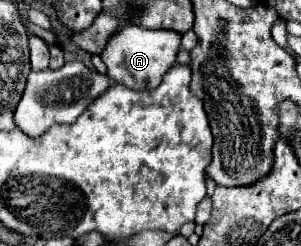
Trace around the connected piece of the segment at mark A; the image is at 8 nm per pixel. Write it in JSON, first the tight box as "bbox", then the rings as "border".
{"bbox":[101,24,181,90],"border":[[[125,24],[107,42],[101,52],[101,60],[107,66],[107,74],[115,84],[123,84],[133,90],[153,90],[159,86],[163,74],[175,64],[181,44],[181,34],[173,30],[147,30]]]}

